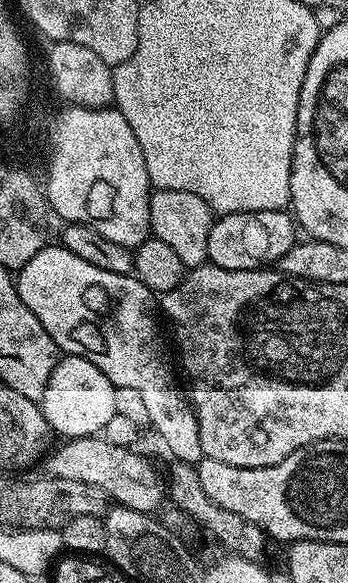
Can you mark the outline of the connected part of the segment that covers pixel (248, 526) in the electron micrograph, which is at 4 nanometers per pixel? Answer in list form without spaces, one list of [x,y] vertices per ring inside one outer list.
[[[174,460],[172,464],[169,473],[167,469],[167,497],[170,502],[173,500],[172,508],[180,510],[186,518],[198,521],[225,548],[222,550],[248,561],[264,562],[265,541],[267,542],[265,530],[243,519],[243,515],[235,515],[235,511],[226,511],[223,507],[219,507],[219,503],[211,503],[211,499],[199,484],[196,465],[188,465],[186,461],[179,460]]]

